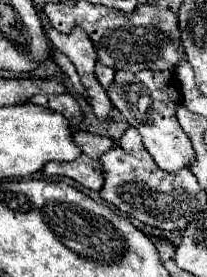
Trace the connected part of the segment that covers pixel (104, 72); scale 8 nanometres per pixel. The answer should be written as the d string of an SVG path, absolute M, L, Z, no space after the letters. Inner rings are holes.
M97 63L97 67L95 67L95 75L97 75L99 83L103 85L103 89L109 89L109 85L111 85L113 79L115 79L115 71L109 69L109 67L101 67L99 63Z

